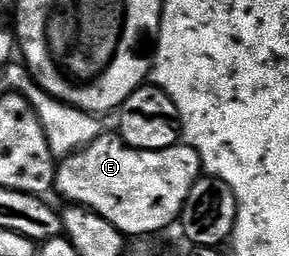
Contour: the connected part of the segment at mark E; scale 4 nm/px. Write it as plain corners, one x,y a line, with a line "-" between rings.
109,132
76,150
63,159
56,168
55,193
60,193
65,203
74,206
85,206
102,216
102,220
110,220
114,228
121,230
129,239
140,238
143,234
156,234
168,225
175,223
180,217
186,196
190,196
190,188
202,177
202,167
198,152
187,144
177,144
161,150
136,150
127,146
115,133

